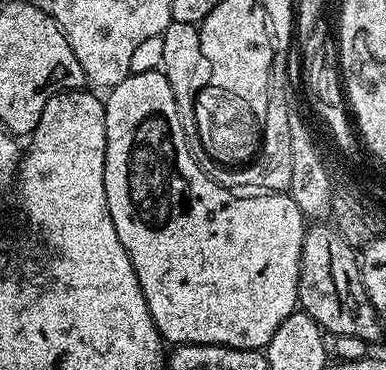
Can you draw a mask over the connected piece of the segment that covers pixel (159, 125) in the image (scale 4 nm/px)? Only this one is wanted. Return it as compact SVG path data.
M157 68L139 70L129 73L118 86L112 87L108 91L109 98L104 99L105 131L107 132L105 191L107 192L107 208L111 212L115 232L119 232L119 244L123 244L135 268L135 276L147 300L147 308L166 343L261 350L269 345L271 336L275 336L275 328L279 328L279 324L283 324L283 320L287 320L287 316L291 316L298 309L297 285L301 275L301 249L305 239L307 219L301 214L295 200L287 192L245 192L242 193L245 195L240 198L237 195L240 193L234 192L230 187L222 186L216 177L212 178L209 170L201 170L199 164L195 164L195 156L191 156L187 148L189 134L181 123L183 110L175 104L175 92L171 92L171 84L167 84L167 76Z

